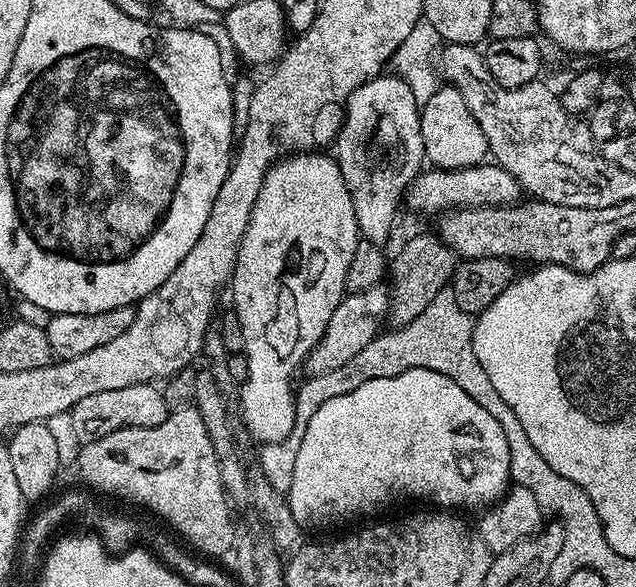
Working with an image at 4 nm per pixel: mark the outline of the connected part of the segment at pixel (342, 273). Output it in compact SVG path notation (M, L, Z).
M302 150L297 154L291 154L273 164L262 183L260 194L256 198L256 206L252 210L252 218L248 222L248 230L238 247L238 261L234 267L234 274L230 278L228 292L234 295L233 311L240 318L240 327L244 329L244 346L248 358L248 382L241 385L242 392L242 420L246 428L262 444L281 445L288 438L288 434L294 425L294 397L296 395L296 379L294 375L300 372L305 365L308 354L320 342L324 330L328 326L328 318L332 318L332 310L340 306L342 297L347 295L346 279L348 278L348 266L351 265L352 256L360 239L358 223L356 222L356 210L352 206L352 194L348 194L348 186L344 182L344 174L340 174L340 166L333 155L322 156L318 150Z

